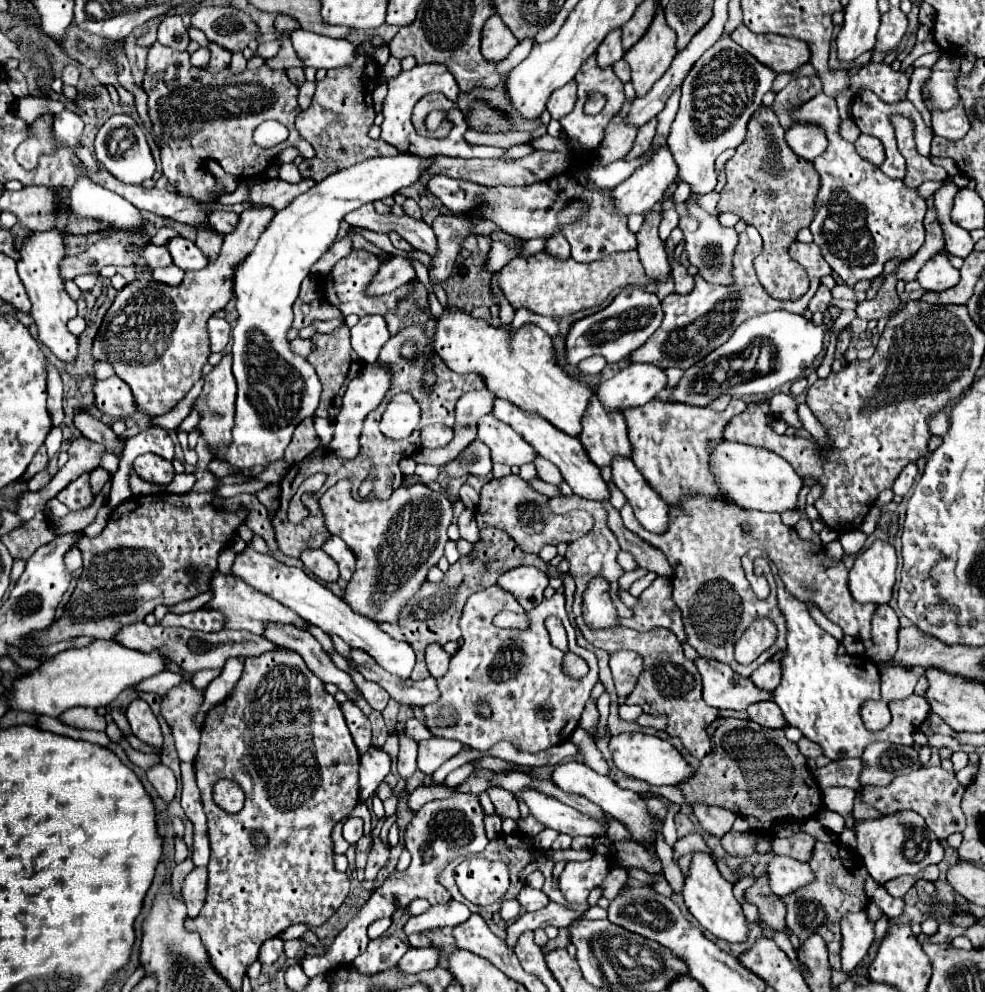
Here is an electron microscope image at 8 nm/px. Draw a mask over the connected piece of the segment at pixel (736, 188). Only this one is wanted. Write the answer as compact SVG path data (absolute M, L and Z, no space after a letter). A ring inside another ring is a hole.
M760 105L756 109L756 115L752 115L752 119L748 121L748 131L744 137L744 143L740 143L736 147L734 157L728 159L726 163L726 187L720 191L720 201L718 201L718 211L726 213L732 211L736 213L742 221L746 221L748 225L754 225L762 239L764 239L764 251L762 255L754 261L756 267L756 275L760 279L760 283L764 285L764 289L776 297L776 299L798 299L800 295L804 295L808 291L808 275L806 271L794 263L790 259L790 255L786 253L788 245L792 241L796 241L796 233L802 227L808 227L812 223L814 217L814 199L816 199L816 191L820 187L818 175L814 171L814 165L800 159L784 141L784 129L778 123L776 113L772 111L772 107L768 105Z

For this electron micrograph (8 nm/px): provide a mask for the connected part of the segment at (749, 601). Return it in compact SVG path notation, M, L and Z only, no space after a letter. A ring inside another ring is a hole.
M692 493L684 495L678 505L670 507L670 523L668 531L664 535L654 535L652 531L644 531L636 517L632 507L626 503L622 509L624 525L636 533L646 543L654 545L656 549L664 551L670 567L672 567L672 599L682 611L684 619L684 631L688 637L688 643L698 651L698 655L722 661L732 667L738 675L750 677L752 671L766 663L778 651L784 649L784 637L786 637L786 625L782 615L764 615L764 605L756 605L756 595L750 589L744 569L740 565L740 557L752 549L772 549L773 559L777 565L779 576L787 591L794 593L800 601L810 599L822 609L822 613L836 625L842 627L846 635L858 637L860 641L870 639L872 631L872 615L876 611L874 603L856 603L848 591L848 569L842 563L836 563L834 559L826 557L824 547L814 545L806 539L800 539L794 527L788 527L782 523L780 515L776 513L760 513L760 511L746 511L740 509L734 503L726 503L724 499ZM760 617L772 619L776 623L776 643L765 651L750 665L740 665L734 659L734 643L744 635L744 631Z

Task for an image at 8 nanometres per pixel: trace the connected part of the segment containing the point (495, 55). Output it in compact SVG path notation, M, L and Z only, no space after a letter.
M492 15L484 27L482 27L482 55L490 61L502 61L514 47L516 37L508 27L504 27L504 21L498 15Z

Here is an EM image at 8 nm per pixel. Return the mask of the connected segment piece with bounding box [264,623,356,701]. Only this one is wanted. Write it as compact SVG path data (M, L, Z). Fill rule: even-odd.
M268 623L268 627L264 629L264 637L280 647L298 651L308 663L308 667L324 683L334 683L340 687L340 691L344 691L350 697L350 701L356 699L356 687L352 677L332 663L330 655L308 631L300 631L300 627L276 627L276 623Z

